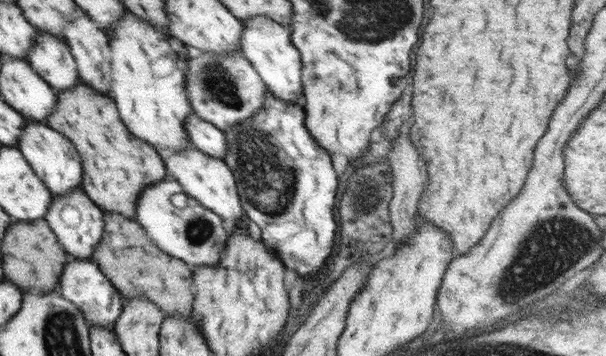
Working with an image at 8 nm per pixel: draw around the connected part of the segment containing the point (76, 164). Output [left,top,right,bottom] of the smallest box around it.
[17,118,83,198]

